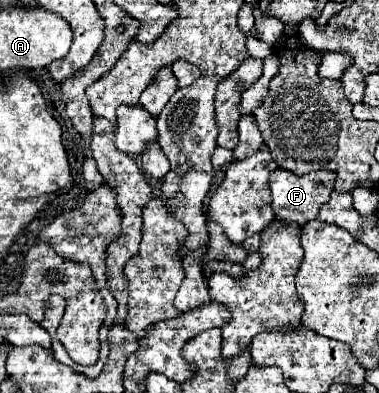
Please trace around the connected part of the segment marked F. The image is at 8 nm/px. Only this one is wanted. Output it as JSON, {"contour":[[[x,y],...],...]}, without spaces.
{"contour":[[[277,167],[271,177],[269,177],[269,185],[271,185],[271,199],[273,199],[273,211],[275,217],[281,219],[283,223],[297,223],[297,225],[305,225],[307,221],[317,219],[319,215],[319,207],[323,203],[329,201],[329,195],[333,191],[335,185],[335,173],[333,171],[313,171],[307,175],[295,175],[287,169]]]}

